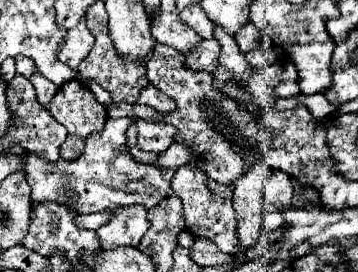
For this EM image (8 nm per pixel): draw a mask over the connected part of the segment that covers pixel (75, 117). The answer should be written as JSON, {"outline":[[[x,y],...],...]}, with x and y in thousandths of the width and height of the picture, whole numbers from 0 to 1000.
{"outline":[[[204,290],[187,298],[187,313],[170,313],[159,349],[142,364],[137,386],[137,415],[176,460],[187,467],[187,511],[170,533],[170,577],[176,585],[215,585],[232,563],[232,533],[249,489],[288,474],[293,445],[299,445],[299,401],[288,386],[277,386],[265,371],[265,349],[249,335],[249,320],[237,320],[237,305]]]}

